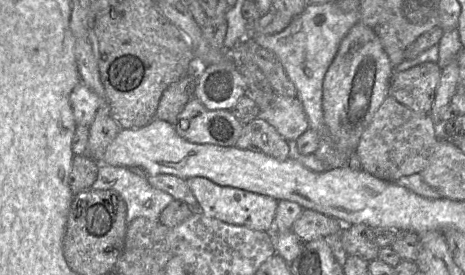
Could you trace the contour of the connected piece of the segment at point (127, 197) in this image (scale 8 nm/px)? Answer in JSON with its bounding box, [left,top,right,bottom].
[91,164,175,224]

